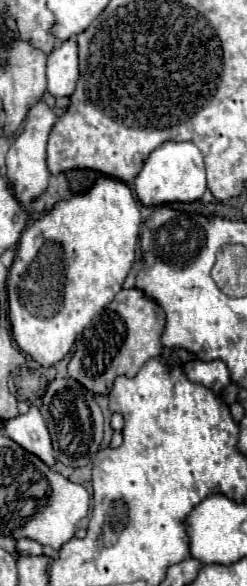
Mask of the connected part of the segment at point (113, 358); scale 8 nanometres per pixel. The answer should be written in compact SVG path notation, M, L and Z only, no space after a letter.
M138 288L120 290L92 324L84 330L82 342L68 364L68 376L78 380L94 394L108 394L116 376L134 376L146 360L162 352L160 334L164 330L164 310Z

